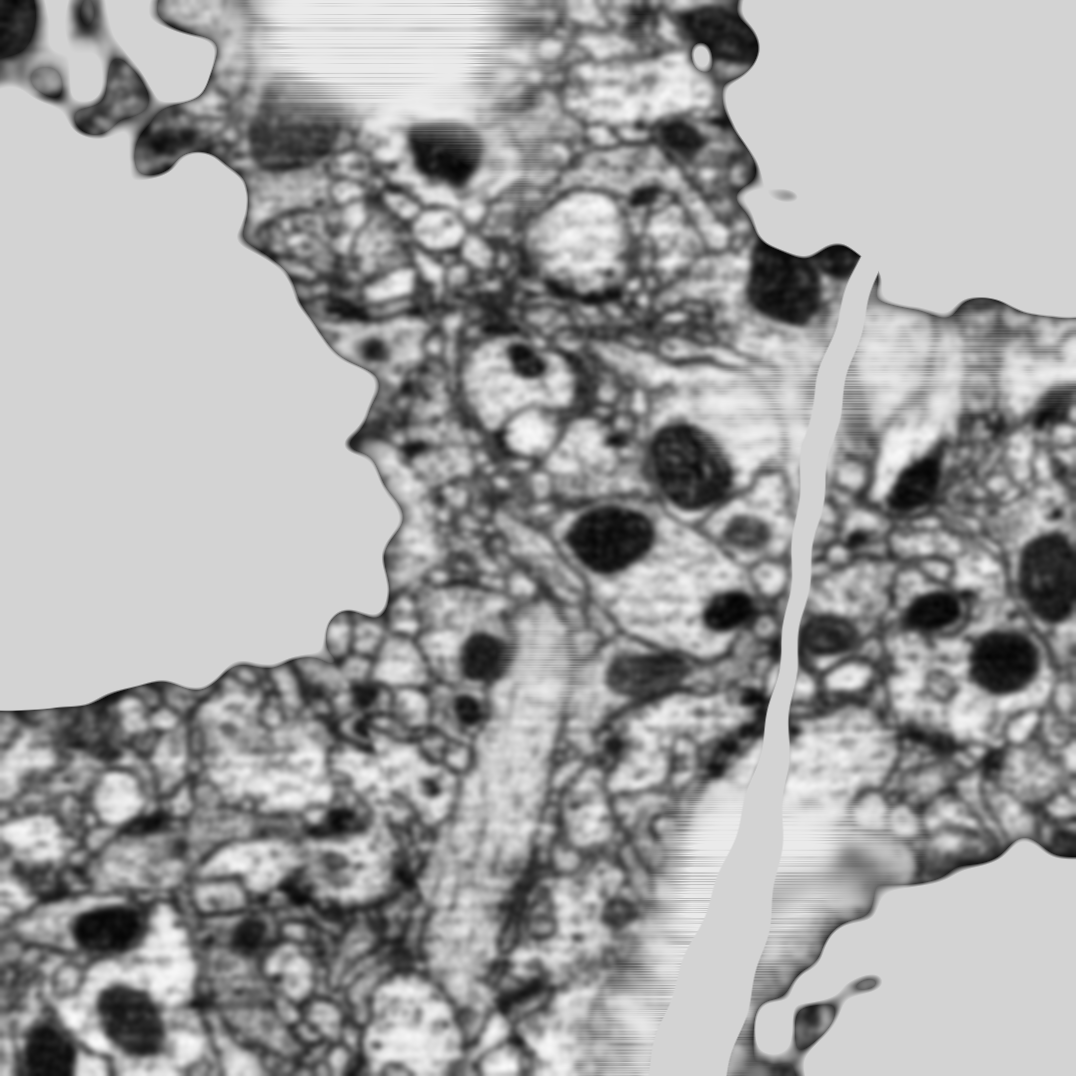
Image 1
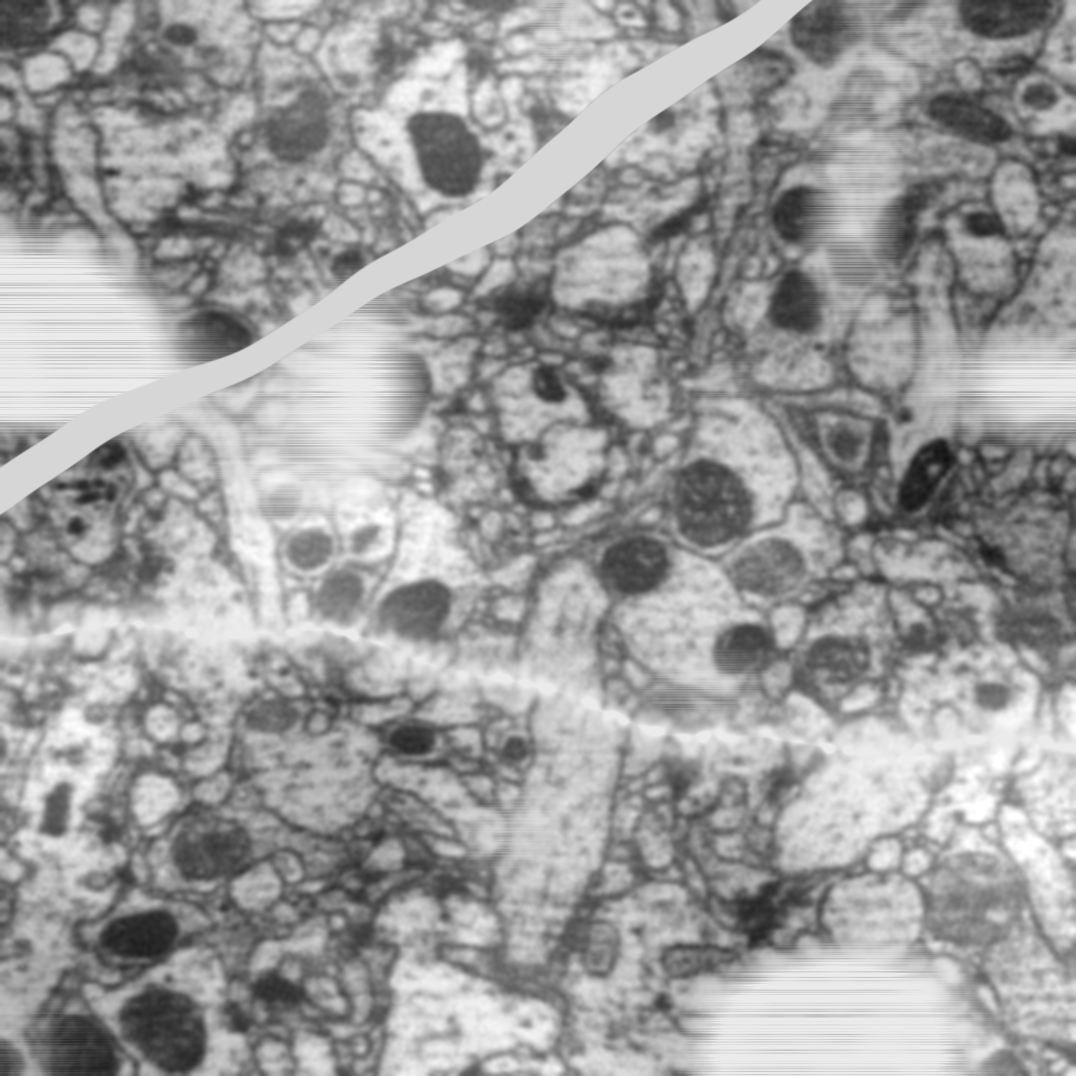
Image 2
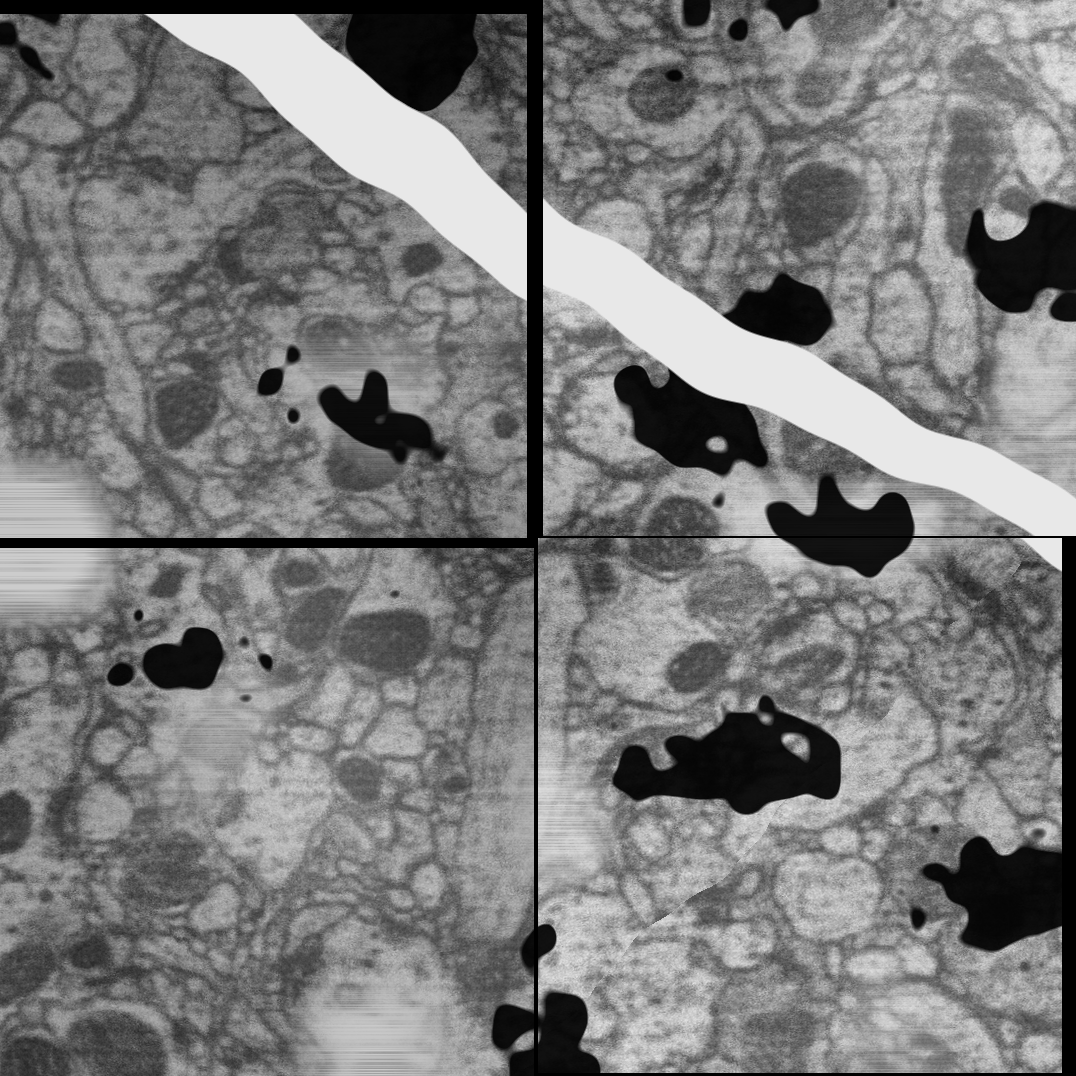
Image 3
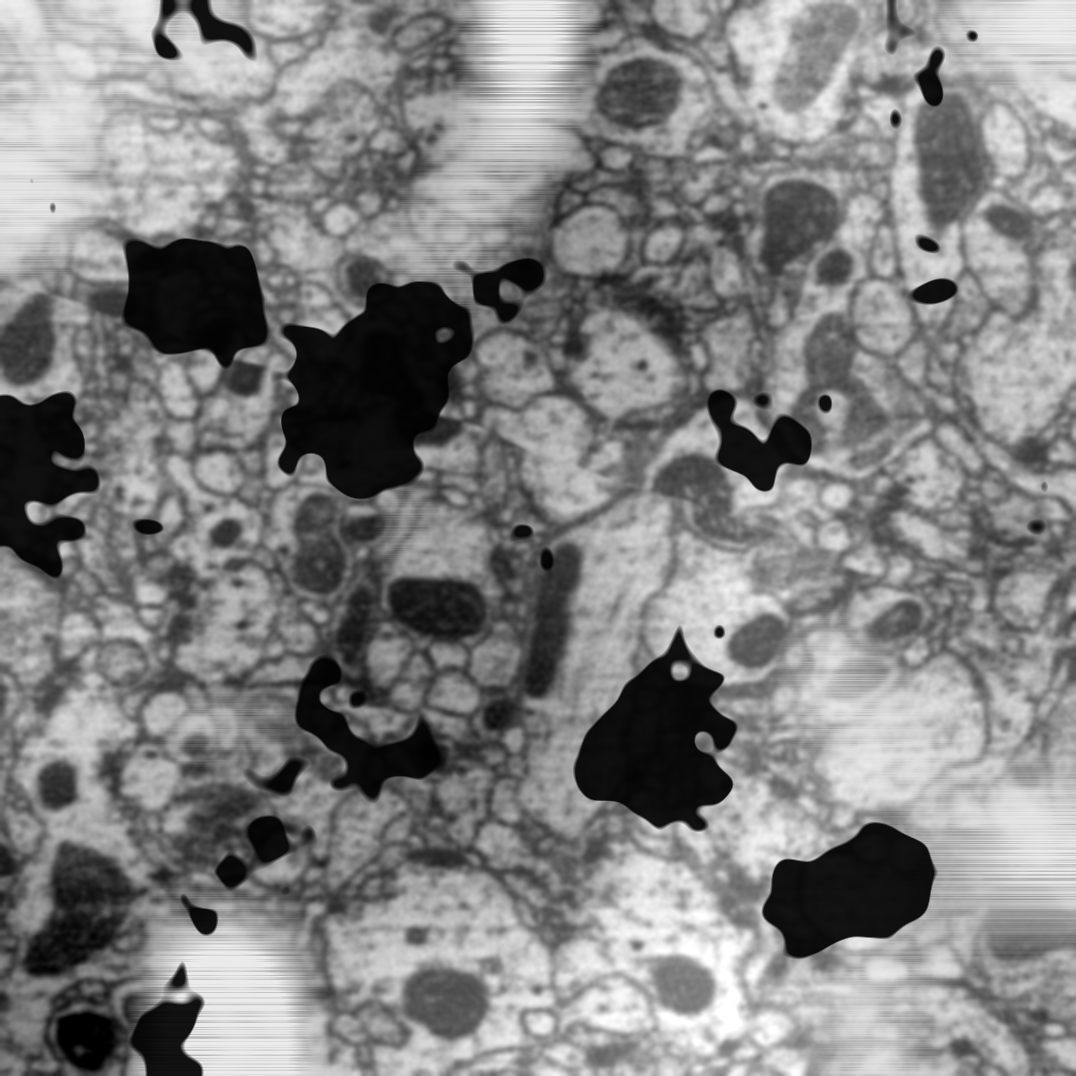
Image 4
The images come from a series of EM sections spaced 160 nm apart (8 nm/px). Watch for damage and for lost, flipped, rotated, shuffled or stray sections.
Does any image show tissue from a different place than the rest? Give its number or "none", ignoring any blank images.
none

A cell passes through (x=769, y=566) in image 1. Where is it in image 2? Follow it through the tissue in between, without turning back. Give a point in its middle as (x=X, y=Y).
(x=787, y=623)

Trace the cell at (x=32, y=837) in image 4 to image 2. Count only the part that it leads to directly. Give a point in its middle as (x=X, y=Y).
(x=9, y=869)

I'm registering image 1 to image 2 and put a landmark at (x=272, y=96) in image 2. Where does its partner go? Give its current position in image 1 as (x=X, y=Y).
(x=269, y=101)

